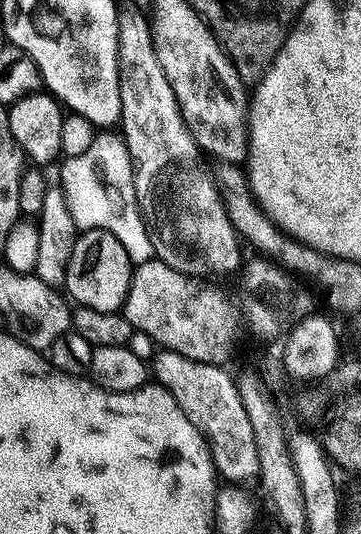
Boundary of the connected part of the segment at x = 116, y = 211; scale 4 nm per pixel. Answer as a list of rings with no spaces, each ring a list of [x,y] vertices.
[[[98,135],[83,155],[74,155],[63,163],[65,165],[60,169],[59,184],[74,215],[77,230],[110,231],[110,235],[114,235],[114,239],[126,247],[126,255],[132,260],[133,266],[153,260],[148,228],[144,225],[144,216],[136,202],[136,171],[132,168],[132,156],[123,140],[117,136]]]

